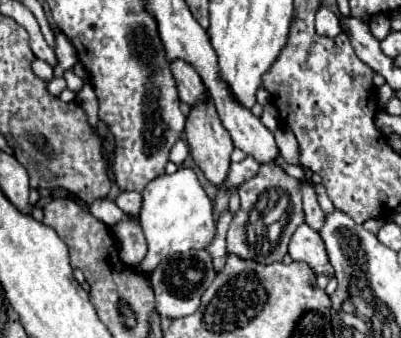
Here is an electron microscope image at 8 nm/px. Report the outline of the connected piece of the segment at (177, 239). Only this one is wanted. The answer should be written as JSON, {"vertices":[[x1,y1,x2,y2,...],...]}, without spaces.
{"vertices":[[179,167,173,175,161,175,145,187,139,221,149,245,147,257,137,265,139,273,153,271,167,255,205,249,215,237,213,203,201,187,195,171,189,167]]}

